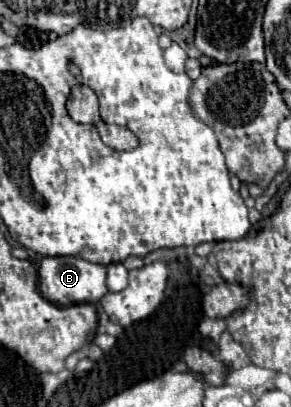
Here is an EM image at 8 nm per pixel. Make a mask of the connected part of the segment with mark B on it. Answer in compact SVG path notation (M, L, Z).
M52 256L52 258L42 258L38 266L40 274L40 288L44 296L56 304L96 304L106 292L106 266L104 264L94 264L78 256Z

